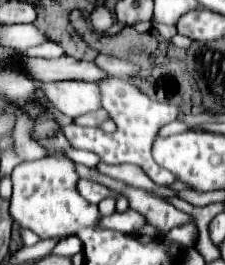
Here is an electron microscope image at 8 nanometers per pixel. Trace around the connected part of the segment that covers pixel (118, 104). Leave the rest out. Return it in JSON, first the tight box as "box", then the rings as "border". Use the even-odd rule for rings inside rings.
{"box":[63,77,183,187],"border":[[[107,77],[99,83],[99,87],[103,91],[103,107],[107,109],[109,117],[115,121],[117,131],[115,133],[103,133],[99,129],[75,125],[69,129],[63,129],[67,139],[71,141],[71,145],[97,153],[101,157],[101,163],[107,163],[107,165],[121,165],[121,163],[139,165],[155,183],[161,183],[165,187],[173,185],[177,181],[177,177],[171,171],[165,171],[163,167],[159,167],[155,163],[155,159],[151,155],[151,147],[153,147],[153,139],[157,137],[157,131],[163,125],[167,125],[167,123],[171,123],[183,115],[181,107],[173,105],[173,103],[155,101],[149,95],[145,95],[141,89],[137,89],[131,81],[119,79],[119,77]]]}

